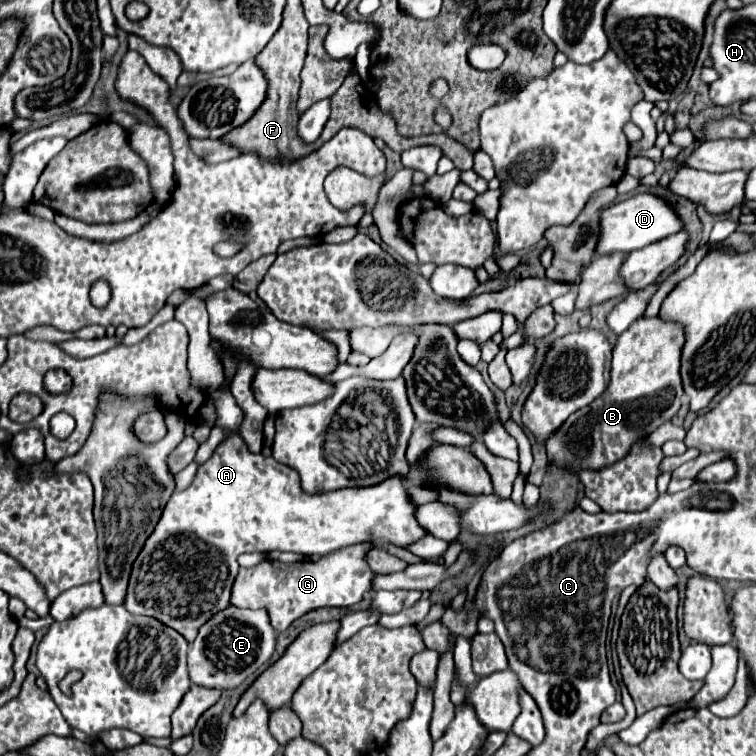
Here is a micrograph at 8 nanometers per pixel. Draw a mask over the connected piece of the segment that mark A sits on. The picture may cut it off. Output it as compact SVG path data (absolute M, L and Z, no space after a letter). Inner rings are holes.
M232 434L216 448L212 458L198 468L190 486L182 492L174 492L172 500L168 500L152 536L146 540L142 552L132 564L124 606L130 614L150 616L168 624L180 632L188 644L192 644L198 628L216 612L230 606L232 584L240 568L236 558L240 554L278 550L302 556L326 556L332 550L360 542L378 542L380 538L402 548L426 536L426 532L418 526L414 512L416 508L412 506L398 476L368 488L342 488L336 492L306 494L300 488L300 476L294 468L276 462L272 456L252 454L240 436ZM154 548L164 550L164 556L156 562L152 556Z

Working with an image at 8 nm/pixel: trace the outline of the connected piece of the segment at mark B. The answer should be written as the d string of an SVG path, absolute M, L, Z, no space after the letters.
M640 316L624 334L618 336L618 342L614 346L612 356L612 380L606 388L606 392L594 400L588 408L582 408L574 412L560 432L548 440L548 456L556 460L560 466L572 466L572 468L604 468L626 456L630 450L630 444L652 434L660 424L672 420L672 416L680 410L680 398L684 394L682 390L682 378L680 378L680 356L684 346L684 326L678 322L662 320L660 316L648 318Z

